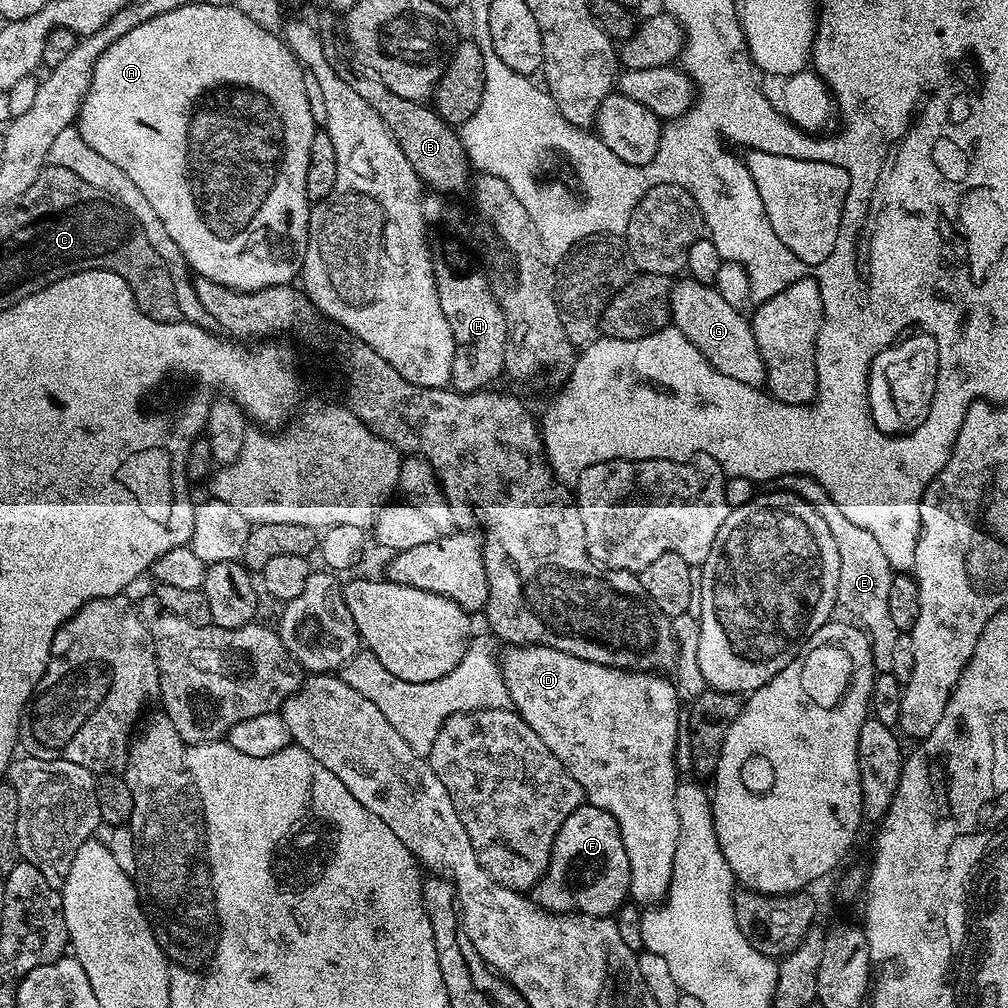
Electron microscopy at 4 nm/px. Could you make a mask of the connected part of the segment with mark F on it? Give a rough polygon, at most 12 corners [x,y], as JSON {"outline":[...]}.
{"outline":[[585,802],[534,889],[557,914],[611,917],[629,899],[618,822]]}

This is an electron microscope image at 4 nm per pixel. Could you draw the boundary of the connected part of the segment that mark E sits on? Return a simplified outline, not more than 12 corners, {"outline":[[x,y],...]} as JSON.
{"outline":[[779,476],[830,526],[840,563],[836,603],[871,646],[873,671],[891,673],[894,570],[870,530],[854,526],[814,478]]}

